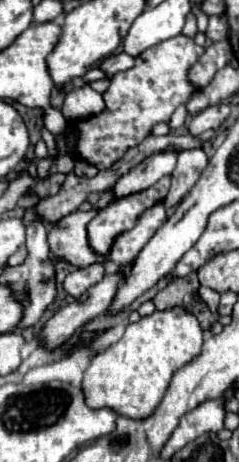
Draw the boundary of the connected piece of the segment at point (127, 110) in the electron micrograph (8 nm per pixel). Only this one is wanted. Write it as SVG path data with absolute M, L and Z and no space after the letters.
M178 35L140 53L132 69L116 73L110 79L110 87L102 95L106 109L102 113L78 119L72 125L78 131L78 159L98 169L108 169L128 149L140 145L140 141L144 141L144 137L152 133L152 127L156 123L168 123L174 109L178 105L188 103L190 95L196 91L196 87L188 81L188 71L200 59L202 53L204 47L196 45L194 39Z

